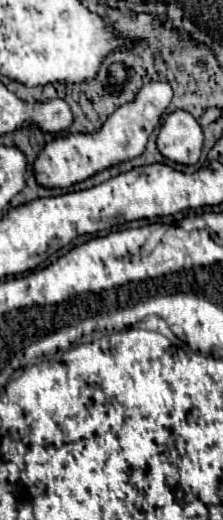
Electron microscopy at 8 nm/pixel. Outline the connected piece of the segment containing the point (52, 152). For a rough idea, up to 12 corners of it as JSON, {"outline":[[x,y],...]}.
{"outline":[[142,86],[94,134],[54,138],[36,180],[66,188],[144,152],[172,102]]}

